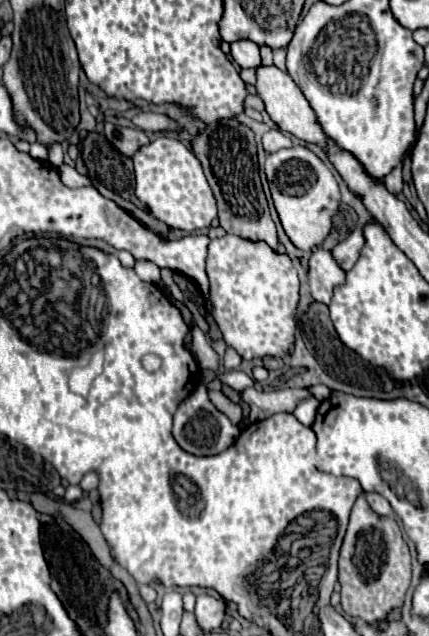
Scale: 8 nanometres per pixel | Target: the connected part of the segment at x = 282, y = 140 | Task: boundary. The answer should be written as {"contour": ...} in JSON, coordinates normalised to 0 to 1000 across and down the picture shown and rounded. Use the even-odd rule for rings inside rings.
{"contour":[[[622,204],[613,211],[613,220],[608,220],[618,239],[646,239],[650,233],[674,233],[683,223],[669,211],[660,211],[655,204]]]}

